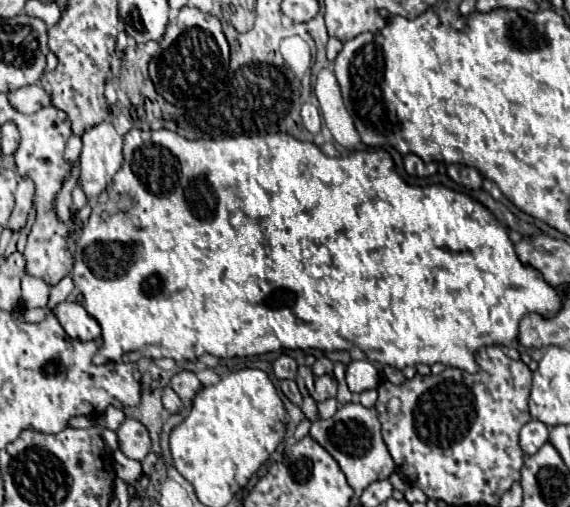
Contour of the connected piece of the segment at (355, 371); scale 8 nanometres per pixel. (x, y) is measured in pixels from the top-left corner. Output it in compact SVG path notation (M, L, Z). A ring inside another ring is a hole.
M351 361L345 369L347 387L353 393L375 389L379 385L379 373L369 361Z

